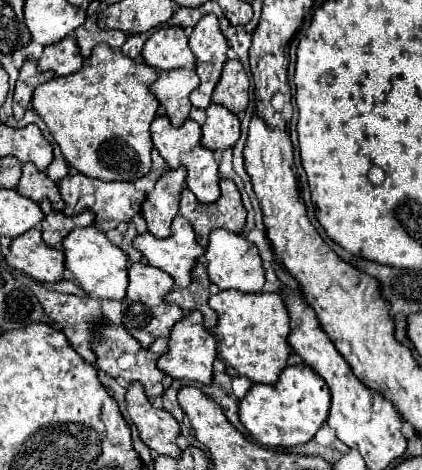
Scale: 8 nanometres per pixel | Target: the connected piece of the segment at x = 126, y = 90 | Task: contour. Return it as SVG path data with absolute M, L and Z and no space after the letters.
M97 44L93 54L83 62L83 68L69 76L53 78L35 88L33 108L45 120L51 136L59 144L67 164L81 174L99 180L125 180L135 182L149 174L151 170L151 150L153 140L149 134L149 126L157 112L157 98L149 92L149 86L157 80L157 70L125 58L119 48L111 48L109 44Z

